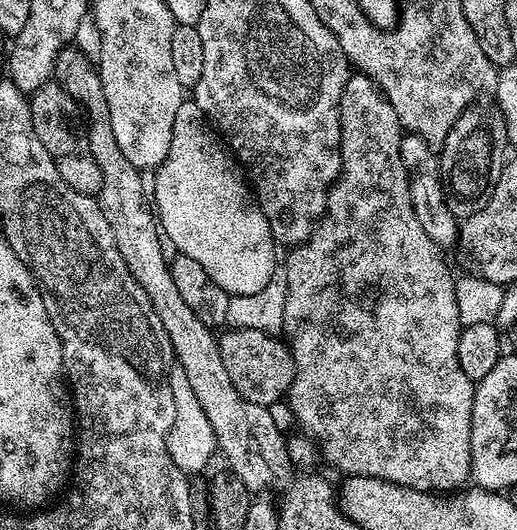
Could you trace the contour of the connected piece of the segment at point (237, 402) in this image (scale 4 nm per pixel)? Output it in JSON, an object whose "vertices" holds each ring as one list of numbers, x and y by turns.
{"vertices":[[65,46,57,54,53,79,65,94,82,107,94,170,98,175,100,210,106,220,110,220,110,228,114,228,114,240,122,260,126,260,126,266,138,284,142,284,146,296,150,296,150,304,154,304,154,312,158,312,158,320,162,320,162,328,166,328,166,336,170,336,175,361,179,369,186,372,190,388,194,388,194,396,198,396,198,402,202,404,202,410,214,428,219,453,222,458,224,454,228,461,227,469,238,476,251,492,268,492,294,466,289,443,284,443,285,431,272,423,266,406,246,400,238,388,230,384,230,376,222,364,217,335,206,324,202,324,194,312,190,312,190,304,182,300,182,292,178,292,178,287,174,285,170,258,164,255,165,243,158,229,158,219,153,207,148,207,150,194,146,182,144,186,145,175,140,168,126,160,114,137,110,109,95,63,75,46]]}

